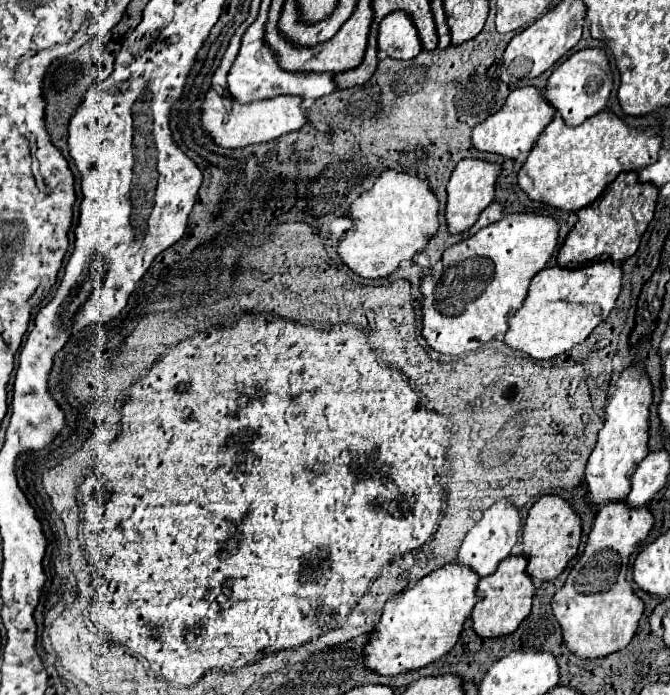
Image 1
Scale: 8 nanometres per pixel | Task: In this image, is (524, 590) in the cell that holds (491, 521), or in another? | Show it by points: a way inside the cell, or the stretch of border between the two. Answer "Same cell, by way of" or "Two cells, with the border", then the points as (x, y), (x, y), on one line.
Two cells, with the border (480, 578), (485, 578), (487, 575), (494, 573), (499, 563), (510, 556)

